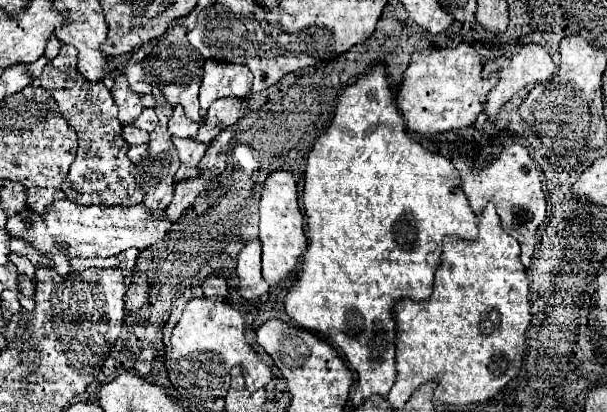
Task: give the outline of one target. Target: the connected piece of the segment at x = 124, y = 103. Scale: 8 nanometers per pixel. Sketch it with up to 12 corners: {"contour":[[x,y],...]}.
{"contour":[[115,77],[111,91],[117,107],[119,121],[133,125],[141,105],[139,93],[131,93],[127,79]]}

